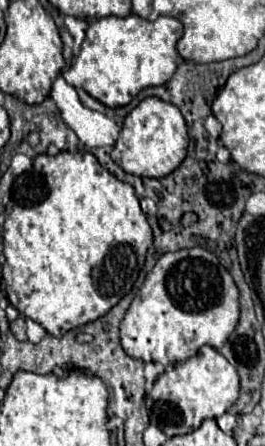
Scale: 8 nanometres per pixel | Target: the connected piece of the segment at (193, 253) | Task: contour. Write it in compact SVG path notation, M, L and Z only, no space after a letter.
M188 248L178 252L164 254L152 272L146 276L138 296L132 300L122 324L120 324L120 340L126 354L132 358L140 358L144 362L184 362L194 356L204 344L212 348L224 346L232 330L238 326L240 304L238 304L238 288L228 274L228 270L218 262L218 258L204 248Z

